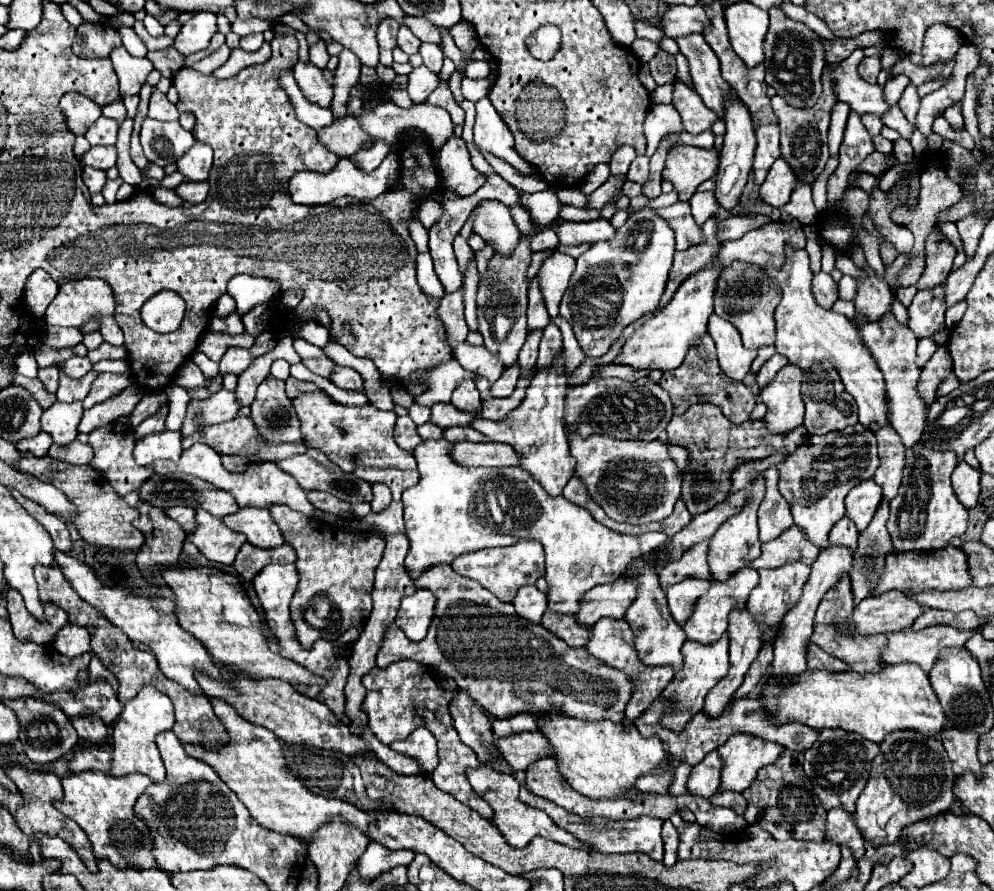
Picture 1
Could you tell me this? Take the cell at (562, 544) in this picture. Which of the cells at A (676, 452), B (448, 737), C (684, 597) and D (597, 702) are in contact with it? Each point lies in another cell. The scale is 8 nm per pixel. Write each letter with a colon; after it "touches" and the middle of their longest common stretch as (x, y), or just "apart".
A: apart
B: apart
C: apart
D: touches (432, 566)

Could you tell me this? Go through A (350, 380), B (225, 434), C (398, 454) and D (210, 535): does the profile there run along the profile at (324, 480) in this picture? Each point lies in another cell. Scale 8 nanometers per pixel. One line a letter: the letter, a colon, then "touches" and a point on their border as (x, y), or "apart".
A: apart
B: touches (291, 455)
C: touches (330, 460)
D: apart

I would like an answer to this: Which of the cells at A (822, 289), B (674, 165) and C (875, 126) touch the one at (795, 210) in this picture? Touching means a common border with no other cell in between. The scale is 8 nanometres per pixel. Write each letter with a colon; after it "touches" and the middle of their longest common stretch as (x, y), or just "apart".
A: apart
B: apart
C: apart

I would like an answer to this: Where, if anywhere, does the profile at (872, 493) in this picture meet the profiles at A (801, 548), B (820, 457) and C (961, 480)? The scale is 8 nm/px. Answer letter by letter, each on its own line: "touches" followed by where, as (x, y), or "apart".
A: apart
B: touches (851, 489)
C: apart

